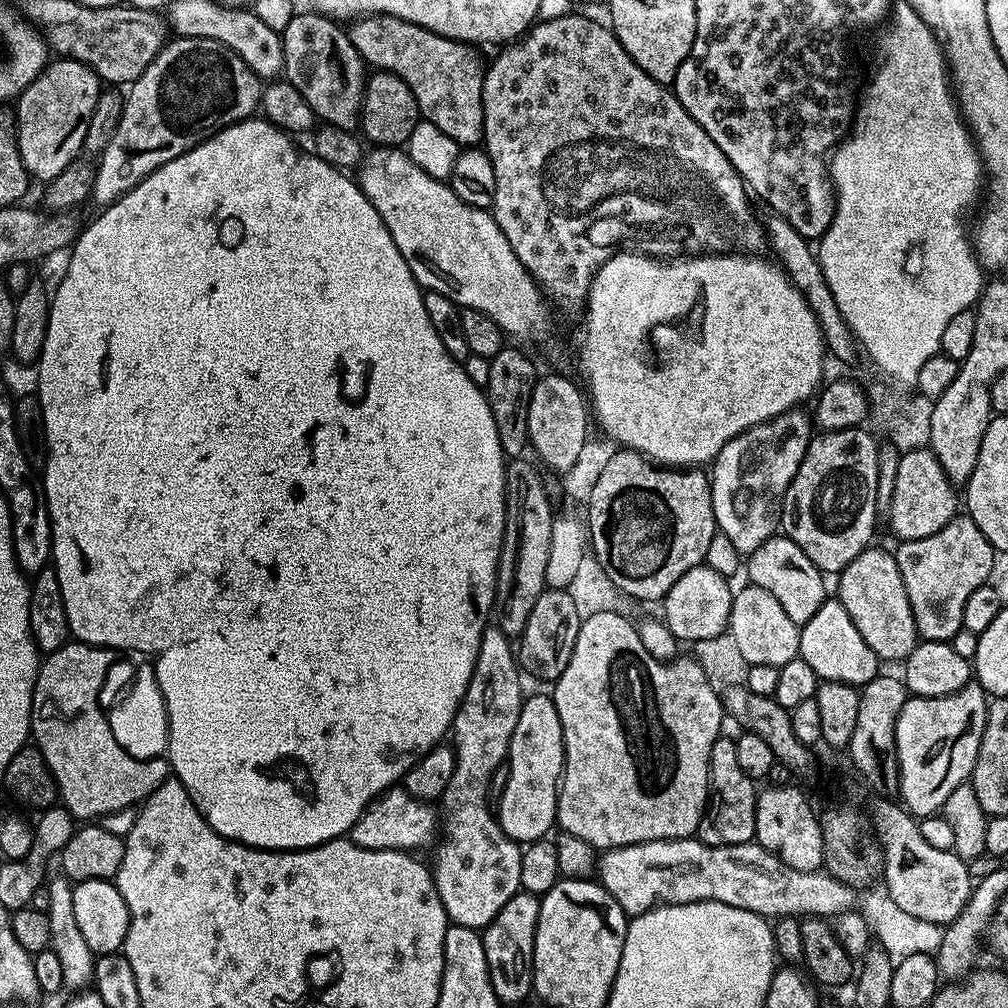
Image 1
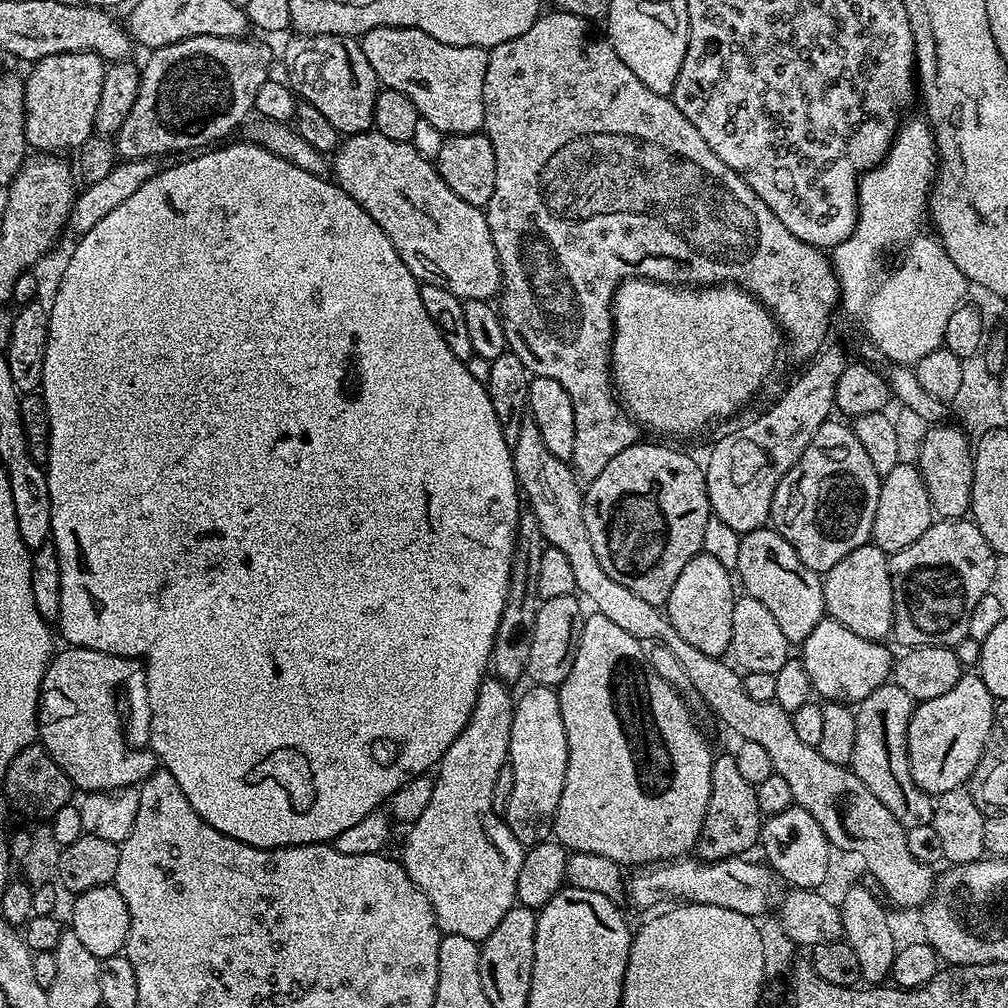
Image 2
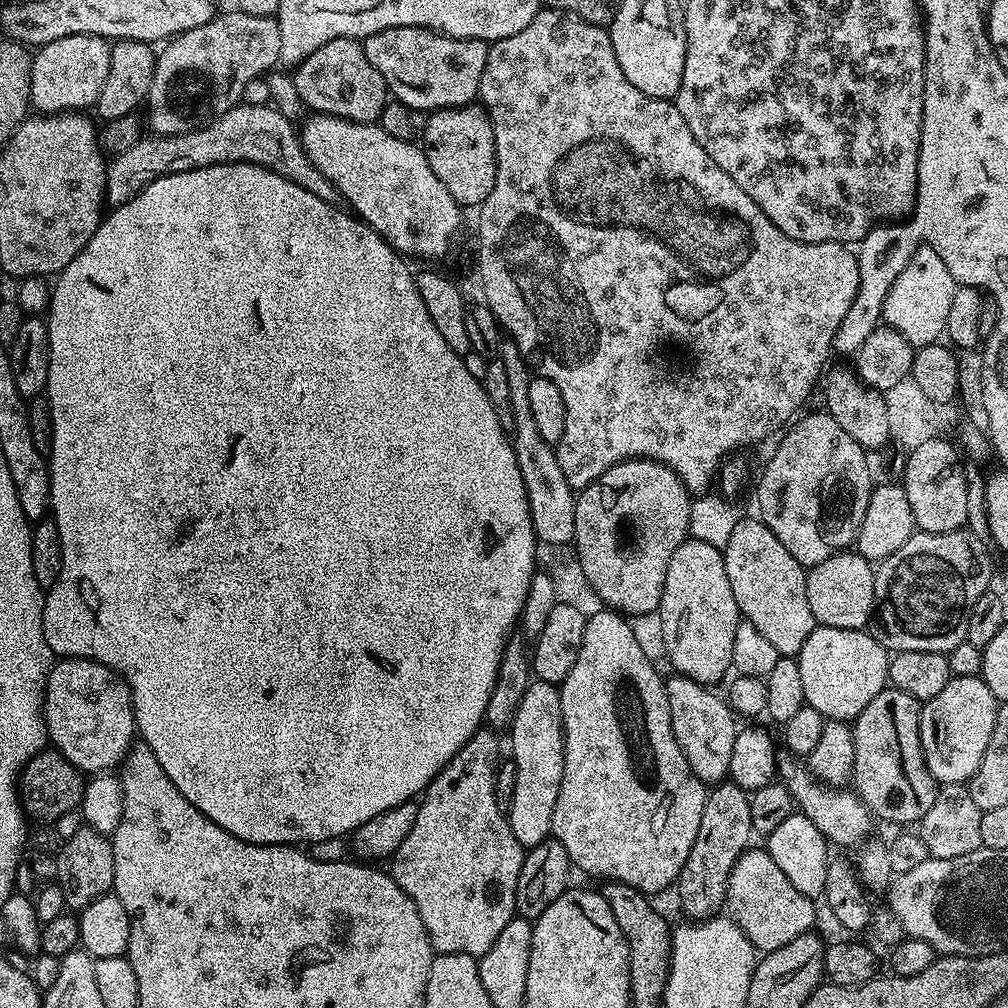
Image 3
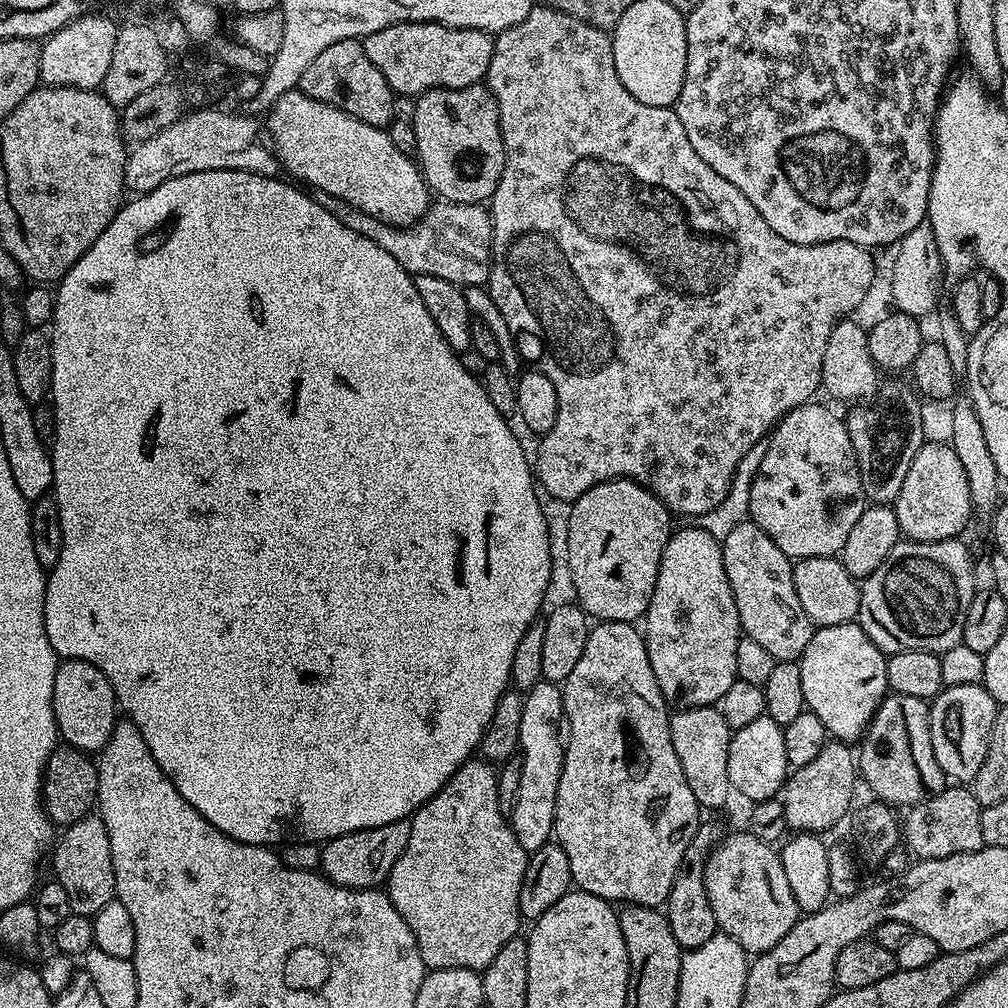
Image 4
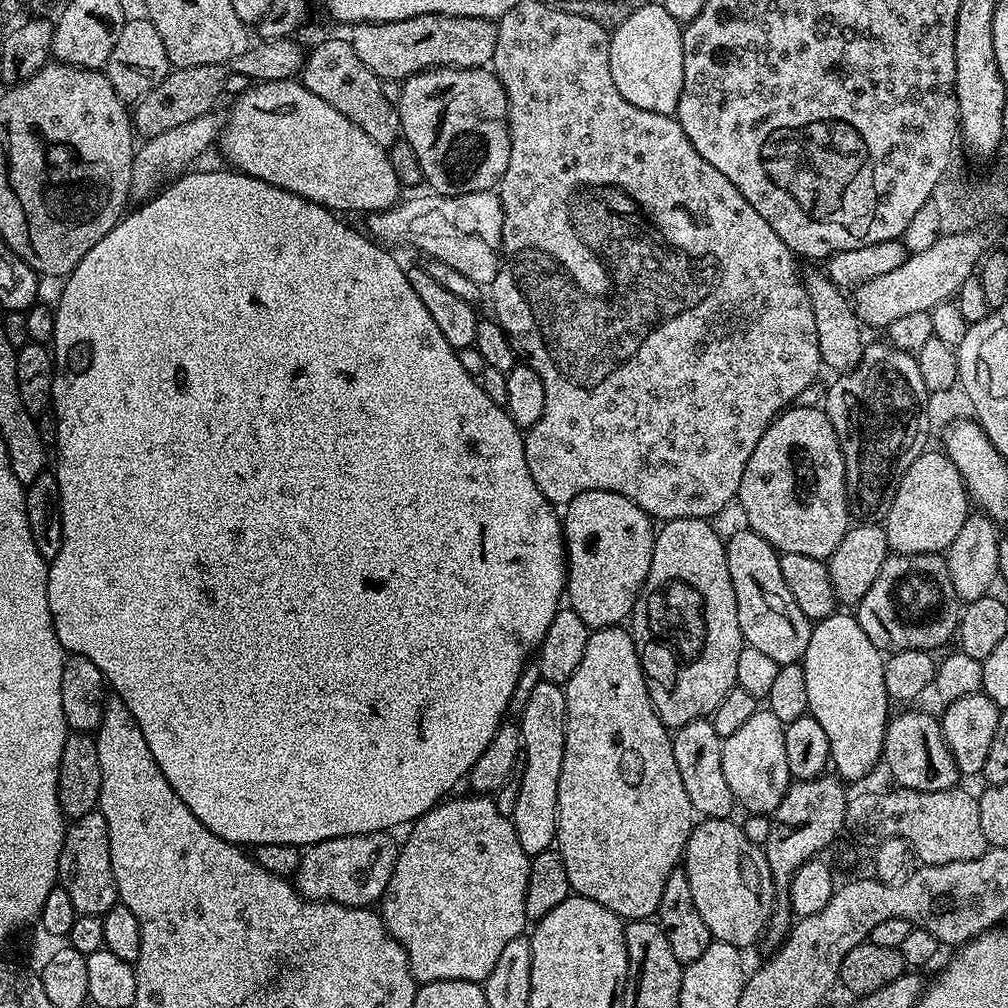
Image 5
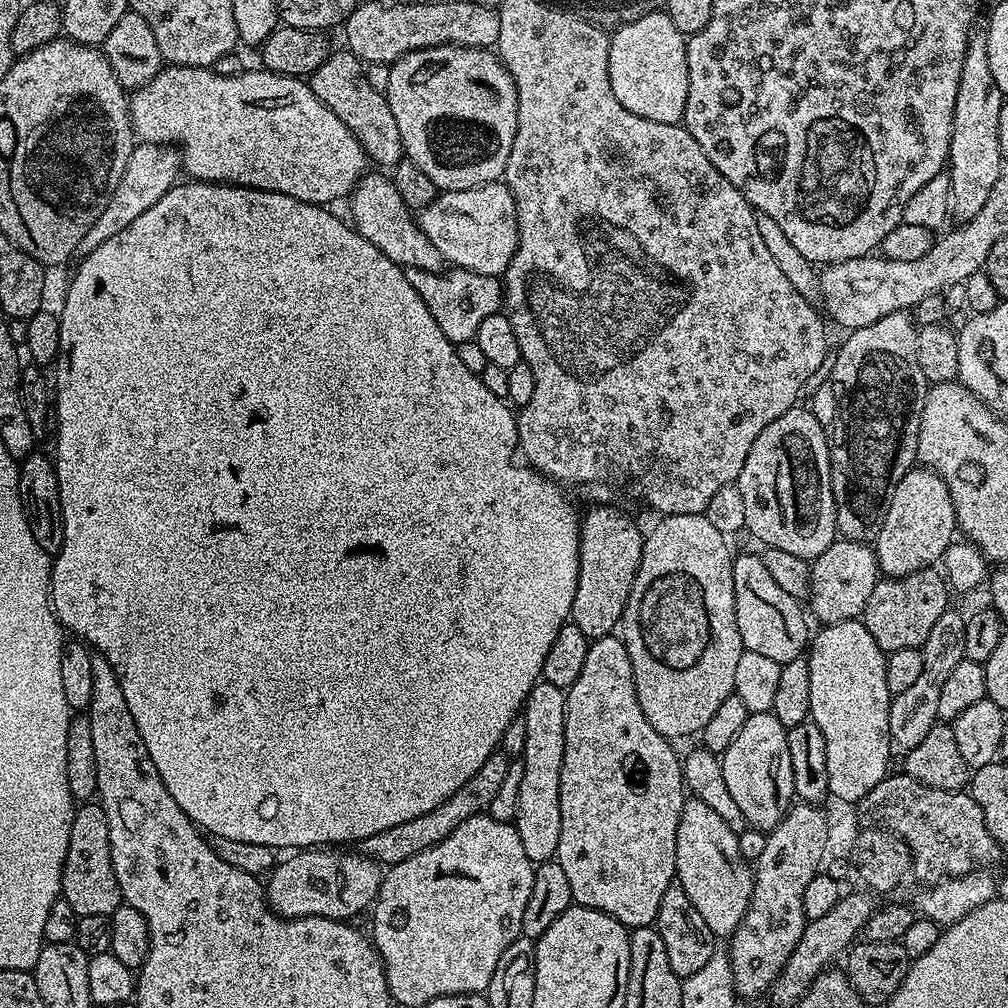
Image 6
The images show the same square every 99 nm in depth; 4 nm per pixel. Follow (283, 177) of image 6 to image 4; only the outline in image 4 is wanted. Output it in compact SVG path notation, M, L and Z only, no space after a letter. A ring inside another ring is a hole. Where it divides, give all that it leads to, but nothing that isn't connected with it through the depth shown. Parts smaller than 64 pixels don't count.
M299 90L282 94L276 104L268 109L266 119L268 119L268 124L266 120L266 132L270 137L271 147L276 153L277 160L280 161L281 169L285 173L289 172L287 175L293 181L309 189L330 194L334 198L342 198L342 202L370 214L383 224L392 224L396 228L406 228L416 223L428 211L430 189L424 180L424 175L420 172L419 163L409 153L408 157L387 136L389 133L385 129L370 126L346 114L336 105L318 102Z

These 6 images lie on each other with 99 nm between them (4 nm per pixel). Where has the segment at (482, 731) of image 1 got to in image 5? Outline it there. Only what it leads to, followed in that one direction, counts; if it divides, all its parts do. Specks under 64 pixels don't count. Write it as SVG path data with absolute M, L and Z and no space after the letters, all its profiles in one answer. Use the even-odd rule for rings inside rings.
M467 794L461 800L445 799L443 802L431 808L425 816L411 825L412 833L408 836L405 844L399 845L396 853L396 865L394 874L386 886L382 897L382 903L378 911L384 918L384 924L388 932L403 946L408 955L408 965L412 971L412 976L420 984L429 984L439 980L469 980L475 984L480 984L488 975L490 970L494 970L494 965L502 954L502 949L506 947L513 938L525 935L530 921L526 914L526 886L528 885L528 865L530 858L526 850L522 850L522 842L518 842L518 834L514 830L511 819L498 812L495 799L488 794Z

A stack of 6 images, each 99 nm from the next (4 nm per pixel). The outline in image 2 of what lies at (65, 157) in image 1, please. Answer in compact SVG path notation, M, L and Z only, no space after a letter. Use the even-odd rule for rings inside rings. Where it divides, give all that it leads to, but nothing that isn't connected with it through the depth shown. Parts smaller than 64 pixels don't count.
M66 52L50 54L35 61L24 80L24 133L32 150L77 150L93 135L98 110L98 98L102 98L102 78L106 62L93 52Z

